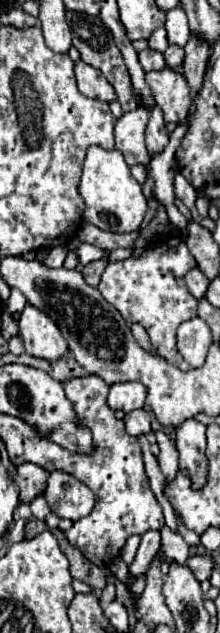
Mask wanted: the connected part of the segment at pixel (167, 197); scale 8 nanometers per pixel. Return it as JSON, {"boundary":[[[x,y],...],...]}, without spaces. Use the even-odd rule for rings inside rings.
{"boundary":[[[192,113],[188,115],[188,119],[180,125],[176,125],[176,129],[172,131],[170,135],[170,143],[168,147],[156,155],[152,161],[150,161],[150,175],[154,179],[154,193],[156,193],[156,199],[162,203],[162,207],[166,209],[168,213],[168,219],[172,225],[176,225],[178,229],[184,229],[188,225],[186,217],[178,211],[178,207],[174,205],[174,187],[172,187],[172,179],[174,179],[174,153],[182,141],[182,137],[186,135],[186,129],[188,129],[188,121],[190,121]]]}

